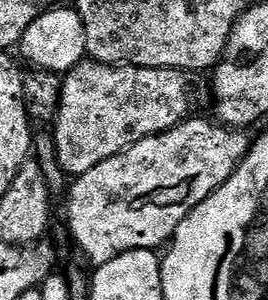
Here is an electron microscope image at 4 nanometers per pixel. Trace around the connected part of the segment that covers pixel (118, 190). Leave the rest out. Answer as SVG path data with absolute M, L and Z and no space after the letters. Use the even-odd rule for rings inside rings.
M189 118L177 128L157 136L146 138L130 146L106 162L98 162L94 170L75 177L68 192L68 232L76 243L76 248L92 263L99 266L126 254L130 250L151 248L160 250L171 241L178 226L214 190L218 190L234 174L234 170L244 160L250 147L247 131L229 128L219 122Z

